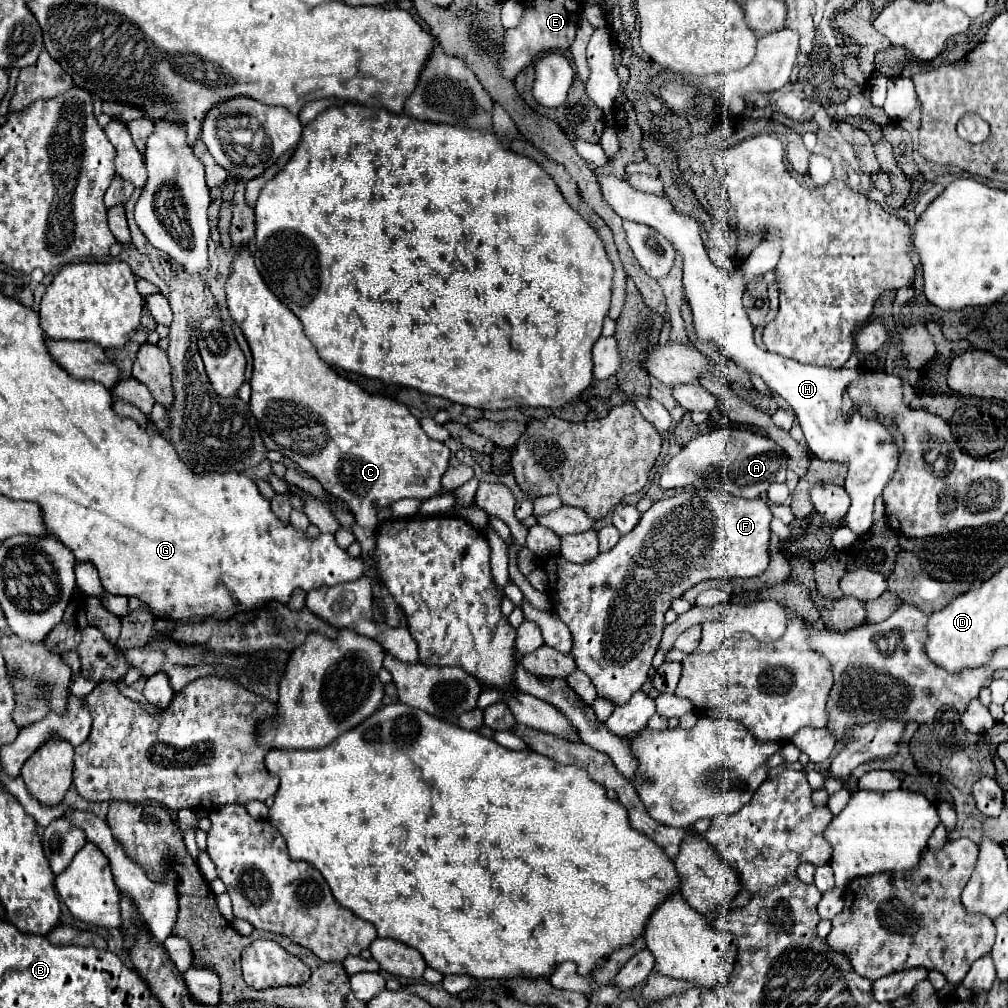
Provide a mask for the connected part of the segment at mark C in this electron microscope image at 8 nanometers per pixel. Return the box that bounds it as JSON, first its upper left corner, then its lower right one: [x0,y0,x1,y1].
[226,253,450,527]

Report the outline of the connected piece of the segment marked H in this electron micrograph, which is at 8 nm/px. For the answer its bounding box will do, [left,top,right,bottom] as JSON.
[592,167,898,535]

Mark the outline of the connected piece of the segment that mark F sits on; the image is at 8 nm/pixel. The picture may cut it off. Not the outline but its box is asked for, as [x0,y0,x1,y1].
[542,489,772,705]

